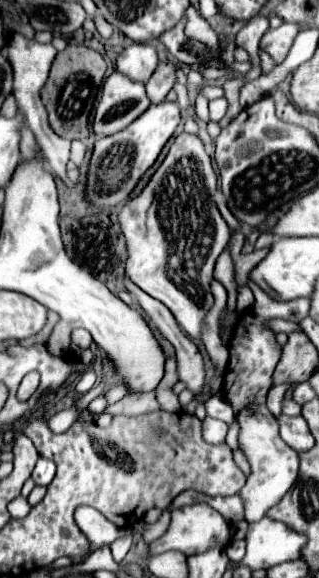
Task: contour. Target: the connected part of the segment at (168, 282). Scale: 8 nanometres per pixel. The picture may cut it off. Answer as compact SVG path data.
M179 133L171 143L165 161L155 171L147 187L141 191L137 199L127 201L119 213L121 231L127 239L127 249L129 249L129 259L125 265L127 277L145 293L167 305L173 317L177 319L179 327L187 331L187 335L193 339L201 337L203 317L213 305L213 295L209 289L209 283L213 279L213 267L219 253L227 247L231 237L229 227L213 201L215 189L217 189L217 173L213 169L213 161L209 153L205 151L203 141L193 133Z

